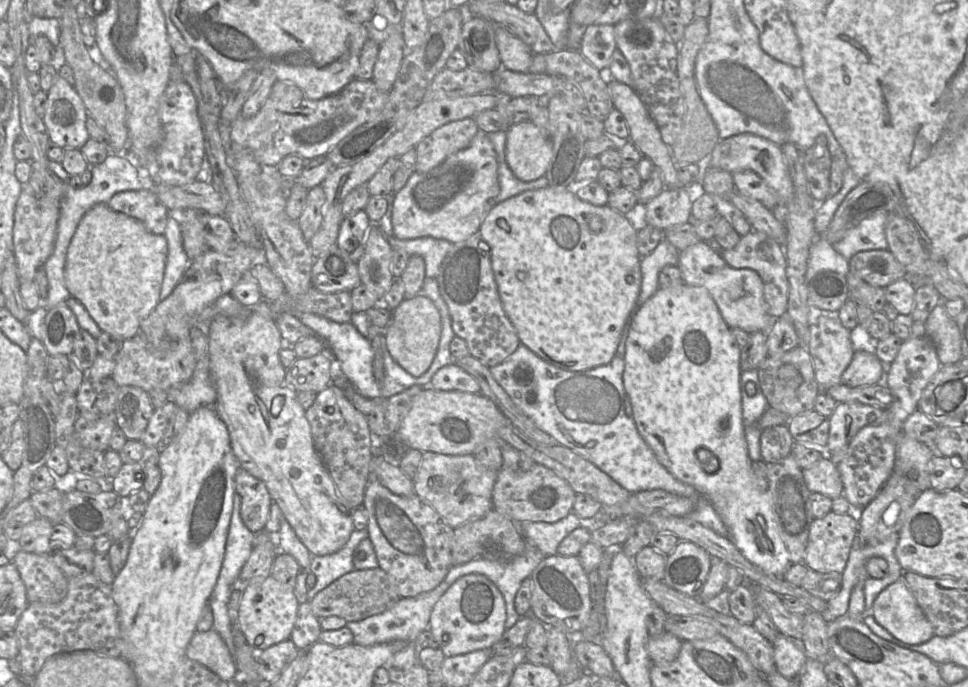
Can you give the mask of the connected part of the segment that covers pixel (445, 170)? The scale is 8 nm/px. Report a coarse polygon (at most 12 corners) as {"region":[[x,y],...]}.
{"region":[[468,147],[394,194],[393,237],[451,243],[497,204],[497,154]]}

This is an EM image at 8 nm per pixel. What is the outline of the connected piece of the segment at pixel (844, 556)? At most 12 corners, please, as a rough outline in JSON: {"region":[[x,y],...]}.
{"region":[[860,508],[830,511],[810,526],[804,563],[843,573]]}

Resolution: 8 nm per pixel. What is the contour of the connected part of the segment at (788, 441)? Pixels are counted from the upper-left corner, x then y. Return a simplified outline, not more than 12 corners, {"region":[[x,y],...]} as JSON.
{"region":[[787,425],[765,428],[761,456],[775,463],[791,454],[795,441]]}

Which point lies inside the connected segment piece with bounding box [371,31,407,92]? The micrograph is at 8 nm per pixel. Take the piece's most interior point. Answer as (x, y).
(392, 51)

